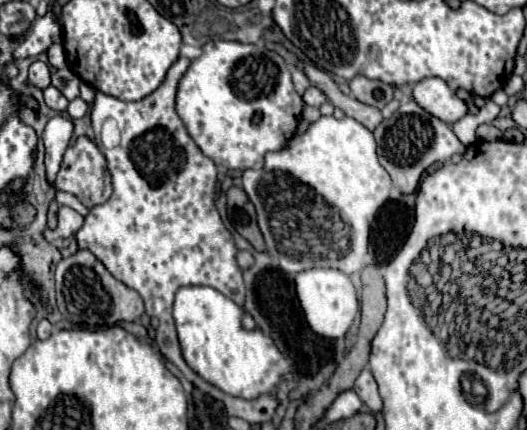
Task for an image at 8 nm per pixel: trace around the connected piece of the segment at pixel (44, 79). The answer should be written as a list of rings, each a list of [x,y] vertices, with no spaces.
[[[35,60],[29,66],[29,82],[41,90],[45,90],[51,84],[51,74],[49,74],[49,66],[41,60]]]

